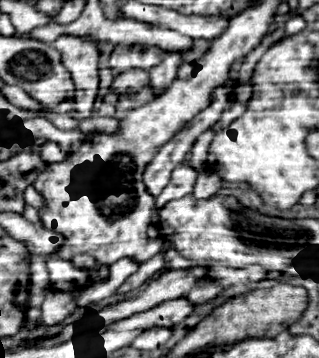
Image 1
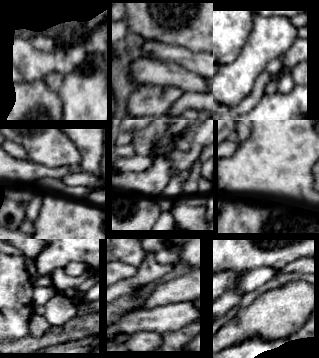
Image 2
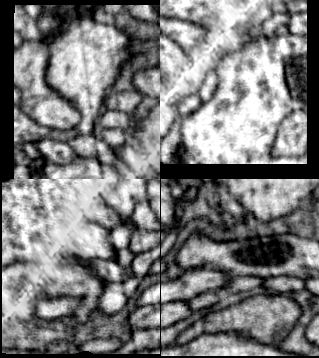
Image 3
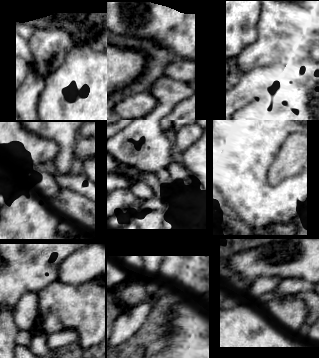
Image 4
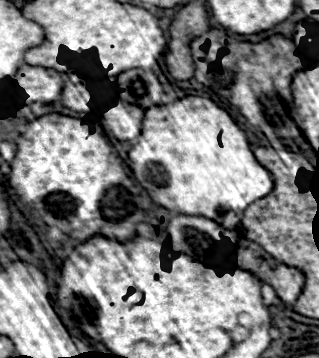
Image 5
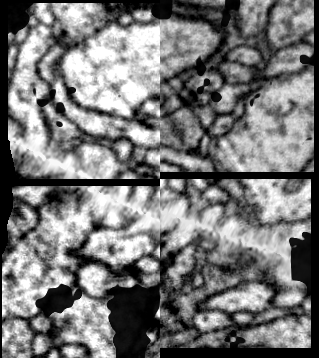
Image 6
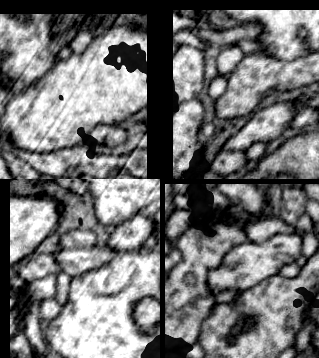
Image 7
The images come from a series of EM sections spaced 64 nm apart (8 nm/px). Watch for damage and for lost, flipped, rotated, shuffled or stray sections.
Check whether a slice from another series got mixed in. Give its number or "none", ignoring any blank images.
5

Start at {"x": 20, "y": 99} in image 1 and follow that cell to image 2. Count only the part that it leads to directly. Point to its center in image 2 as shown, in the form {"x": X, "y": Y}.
{"x": 16, "y": 149}

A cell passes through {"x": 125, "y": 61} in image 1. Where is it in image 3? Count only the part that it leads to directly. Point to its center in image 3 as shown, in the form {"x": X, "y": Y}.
{"x": 156, "y": 82}

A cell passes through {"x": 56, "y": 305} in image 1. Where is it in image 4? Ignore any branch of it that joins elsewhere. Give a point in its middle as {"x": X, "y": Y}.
{"x": 39, "y": 346}

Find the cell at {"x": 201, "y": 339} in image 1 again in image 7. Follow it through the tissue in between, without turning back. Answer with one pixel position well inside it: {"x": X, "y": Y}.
{"x": 307, "y": 157}

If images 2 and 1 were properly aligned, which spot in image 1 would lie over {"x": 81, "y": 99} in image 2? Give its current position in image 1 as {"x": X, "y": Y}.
{"x": 74, "y": 46}

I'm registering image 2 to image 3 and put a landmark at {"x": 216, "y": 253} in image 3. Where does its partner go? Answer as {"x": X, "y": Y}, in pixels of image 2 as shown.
{"x": 242, "y": 244}

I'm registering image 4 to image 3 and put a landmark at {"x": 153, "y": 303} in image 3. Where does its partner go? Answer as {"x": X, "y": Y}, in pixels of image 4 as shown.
{"x": 174, "y": 317}

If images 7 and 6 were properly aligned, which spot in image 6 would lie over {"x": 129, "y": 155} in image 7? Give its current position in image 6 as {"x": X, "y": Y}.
{"x": 163, "y": 120}

